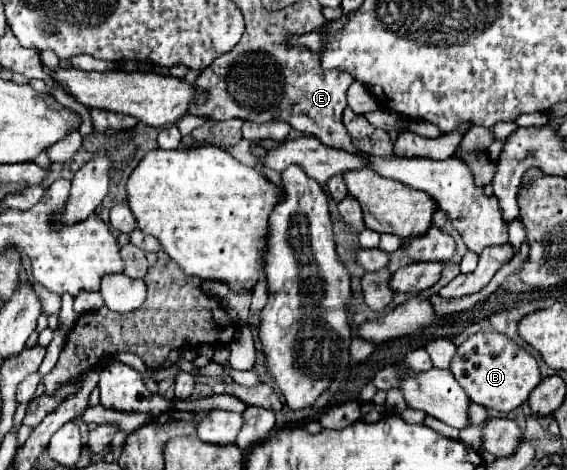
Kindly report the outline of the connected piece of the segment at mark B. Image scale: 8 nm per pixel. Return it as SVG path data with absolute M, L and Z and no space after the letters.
M490 330L476 332L458 346L458 352L452 360L452 374L468 392L472 402L494 412L510 412L524 404L532 388L536 388L542 380L538 362L532 354L528 354L504 334Z

